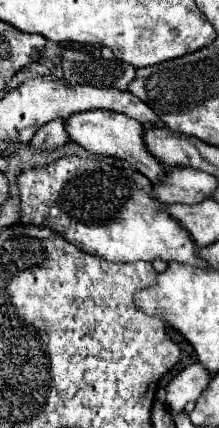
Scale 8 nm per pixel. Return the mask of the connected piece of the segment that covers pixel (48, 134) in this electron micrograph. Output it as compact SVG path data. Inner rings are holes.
M58 118L58 120L50 120L48 124L44 124L32 138L32 146L36 150L40 148L46 148L46 150L52 150L52 148L58 148L58 146L64 146L66 142L70 142L70 136L64 128L64 118Z

